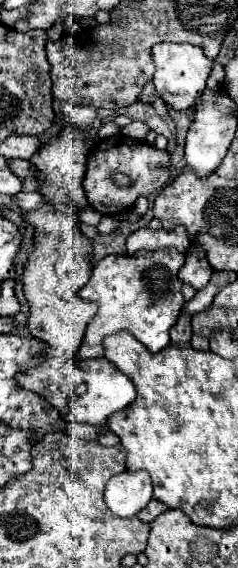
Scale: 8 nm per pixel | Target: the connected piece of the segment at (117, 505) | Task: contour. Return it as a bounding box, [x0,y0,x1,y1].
[104,470,152,518]

